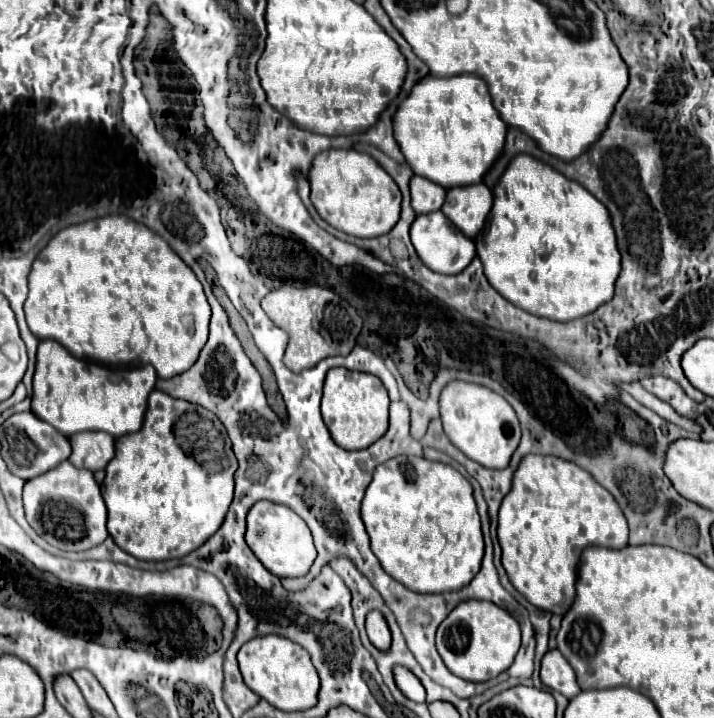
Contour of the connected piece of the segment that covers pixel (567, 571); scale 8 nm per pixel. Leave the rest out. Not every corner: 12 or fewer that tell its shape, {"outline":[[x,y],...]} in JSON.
{"outline":[[527,455],[499,509],[511,585],[565,615],[581,551],[623,549],[615,497]]}

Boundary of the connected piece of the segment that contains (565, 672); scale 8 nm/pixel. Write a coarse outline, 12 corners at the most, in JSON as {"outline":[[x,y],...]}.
{"outline":[[557,649],[541,661],[543,685],[573,699],[581,693],[571,665]]}

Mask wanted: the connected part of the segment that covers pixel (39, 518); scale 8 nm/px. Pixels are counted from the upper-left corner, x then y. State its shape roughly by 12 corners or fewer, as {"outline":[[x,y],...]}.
{"outline":[[69,461],[23,487],[29,525],[63,551],[107,533],[101,489]]}

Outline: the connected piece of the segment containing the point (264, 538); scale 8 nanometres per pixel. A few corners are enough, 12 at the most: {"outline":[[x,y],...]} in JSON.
{"outline":[[257,501],[245,541],[277,577],[301,577],[317,557],[303,519]]}

